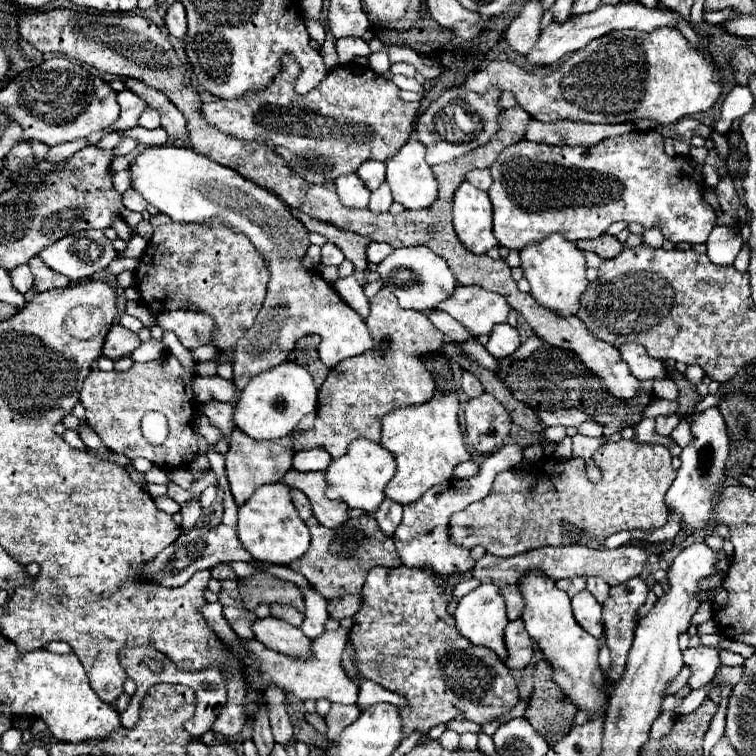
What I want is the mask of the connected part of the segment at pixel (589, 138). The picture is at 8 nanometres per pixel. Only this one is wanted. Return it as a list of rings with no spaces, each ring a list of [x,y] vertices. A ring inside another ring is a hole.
[[[529,120],[525,138],[541,144],[569,144],[569,146],[595,146],[597,142],[631,132],[631,124],[585,124],[585,122],[539,122]]]

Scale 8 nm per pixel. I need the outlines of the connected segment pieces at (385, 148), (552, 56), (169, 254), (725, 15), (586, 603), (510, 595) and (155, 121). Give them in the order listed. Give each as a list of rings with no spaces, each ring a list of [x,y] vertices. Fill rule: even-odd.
[[[290,56],[282,65],[283,70],[273,78],[271,86],[259,90],[259,94],[247,94],[239,102],[215,100],[203,104],[201,114],[207,124],[239,140],[269,146],[285,160],[291,172],[311,184],[333,182],[343,174],[357,172],[365,160],[385,162],[411,140],[419,102],[403,102],[399,88],[389,78],[359,64],[335,66],[315,90],[301,96],[295,92],[299,66]]]
[[[619,2],[615,6],[601,6],[595,12],[569,18],[563,24],[551,22],[545,30],[541,30],[537,44],[529,50],[529,54],[525,58],[533,66],[551,66],[557,60],[561,60],[565,54],[571,54],[575,50],[581,50],[591,40],[601,38],[601,36],[607,36],[607,34],[611,34],[615,30],[641,30],[641,32],[649,32],[649,30],[663,28],[663,26],[677,26],[677,20],[679,20],[679,14],[675,14],[675,12],[661,10],[661,8],[651,10],[651,8],[647,8],[647,6],[639,4],[639,2],[635,2],[635,4],[623,4],[623,2]]]
[[[155,214],[151,216],[151,224],[155,232],[135,272],[135,286],[141,292],[141,302],[155,314],[161,314],[163,310],[203,310],[211,314],[217,322],[213,344],[219,348],[219,356],[215,362],[231,362],[233,344],[245,334],[245,330],[253,326],[265,298],[265,288],[271,278],[265,258],[245,234],[233,232],[219,218],[211,218],[201,224],[181,224],[167,218],[167,214]]]
[[[727,8],[725,11],[721,12],[704,12],[704,20],[709,23],[722,23],[725,20],[729,20],[729,18],[734,18],[736,16],[736,12]]]
[[[587,590],[579,592],[573,598],[573,614],[585,632],[589,632],[595,638],[601,638],[601,634],[603,634],[601,604]]]
[[[513,584],[513,586],[503,586],[499,592],[501,592],[501,596],[505,598],[507,618],[509,618],[509,620],[519,618],[519,616],[521,616],[521,612],[523,612],[523,598],[521,598],[519,588]]]
[[[147,106],[147,110],[143,110],[143,114],[139,116],[139,126],[143,126],[143,128],[159,128],[161,124],[159,124],[159,112],[155,110],[155,108],[151,108],[151,106]]]

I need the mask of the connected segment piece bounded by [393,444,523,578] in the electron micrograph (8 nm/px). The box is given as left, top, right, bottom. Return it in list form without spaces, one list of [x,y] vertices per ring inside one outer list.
[[[507,444],[499,452],[495,452],[493,456],[485,458],[477,476],[473,476],[469,480],[453,478],[453,480],[441,482],[441,484],[433,486],[431,490],[427,490],[427,494],[423,494],[423,498],[419,498],[419,502],[405,504],[403,506],[403,522],[395,530],[395,538],[393,538],[403,564],[431,566],[435,570],[435,574],[439,574],[441,578],[469,572],[475,566],[475,560],[471,558],[471,550],[453,544],[453,540],[449,536],[449,518],[451,518],[451,514],[465,510],[469,504],[483,500],[489,494],[495,476],[503,470],[513,470],[523,460],[521,450],[523,448],[519,444]]]

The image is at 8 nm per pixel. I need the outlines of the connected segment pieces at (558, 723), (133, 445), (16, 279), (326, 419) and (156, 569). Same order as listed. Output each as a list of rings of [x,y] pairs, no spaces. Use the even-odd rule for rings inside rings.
[[[543,672],[525,710],[525,718],[531,726],[547,740],[549,746],[553,746],[569,734],[575,714],[577,706],[551,680],[551,672]]]
[[[172,354],[131,366],[127,372],[101,372],[95,368],[81,388],[79,402],[85,408],[87,424],[97,432],[105,448],[129,458],[143,456],[159,464],[159,468],[187,466],[199,454],[199,442],[193,432],[193,420],[197,416],[197,400],[193,394],[195,376],[195,370],[185,370]],[[149,410],[159,410],[169,420],[169,436],[159,446],[149,444],[141,434],[141,418]]]
[[[27,264],[17,266],[15,270],[11,270],[11,280],[13,280],[13,288],[21,294],[25,294],[27,290],[33,288],[33,278],[31,278],[31,270]]]
[[[381,288],[369,300],[367,328],[375,338],[375,350],[343,360],[331,368],[327,380],[319,388],[319,408],[311,430],[293,434],[293,450],[325,446],[331,458],[347,452],[347,446],[357,438],[379,442],[381,418],[395,408],[425,404],[435,396],[435,380],[421,362],[421,354],[435,352],[443,346],[443,334],[431,326],[425,312],[403,310],[391,290]]]
[[[209,450],[206,454],[210,462],[210,470],[217,476],[218,486],[224,492],[223,507],[224,516],[219,524],[211,530],[201,530],[201,528],[193,528],[189,534],[179,536],[175,540],[177,548],[165,548],[163,552],[159,552],[153,560],[145,562],[139,570],[139,578],[149,580],[153,584],[165,586],[165,588],[175,588],[175,586],[183,586],[185,582],[191,580],[191,576],[199,570],[211,570],[215,564],[219,562],[233,562],[233,560],[243,560],[243,562],[251,562],[251,554],[245,554],[239,538],[237,538],[237,506],[230,491],[230,485],[226,477],[225,458],[223,455]]]

